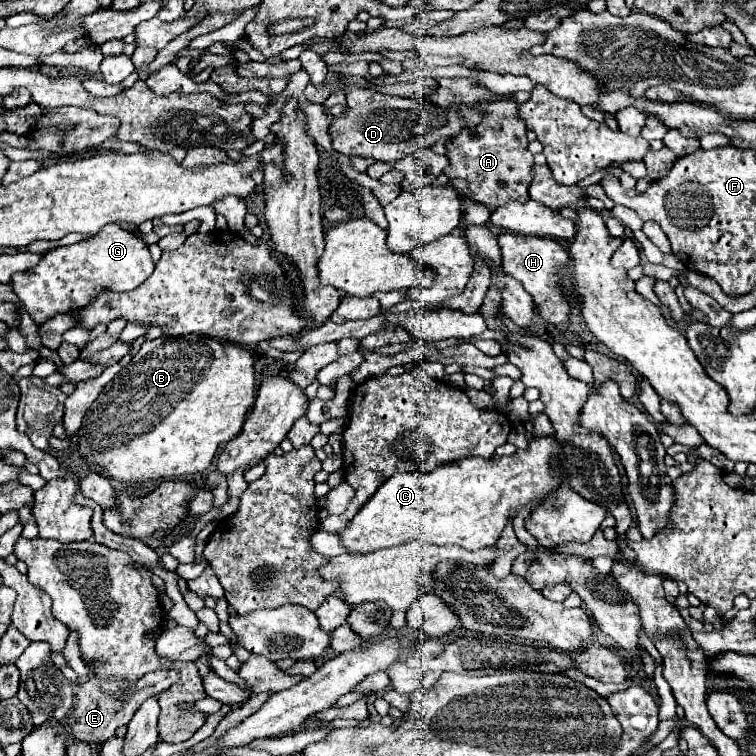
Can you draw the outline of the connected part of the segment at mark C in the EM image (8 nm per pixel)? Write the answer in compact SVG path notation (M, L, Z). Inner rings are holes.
M544 435L534 437L526 449L518 449L508 457L466 457L454 463L444 463L430 473L396 473L374 493L366 505L362 505L348 529L340 533L344 547L348 547L352 553L372 553L416 539L434 545L460 545L468 551L496 545L510 519L514 519L524 507L534 509L544 505L548 497L566 481L564 463L568 457L564 455L564 449L568 445L570 443L560 443L552 435Z

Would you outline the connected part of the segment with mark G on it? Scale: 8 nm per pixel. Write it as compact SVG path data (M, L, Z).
M112 223L110 227L104 227L98 235L86 241L48 251L34 269L14 273L12 289L28 315L40 325L58 313L68 313L88 305L94 295L98 295L98 291L104 287L112 291L134 289L152 271L154 261L142 239Z

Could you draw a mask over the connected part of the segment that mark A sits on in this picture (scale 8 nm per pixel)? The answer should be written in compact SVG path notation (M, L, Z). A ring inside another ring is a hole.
M498 99L492 105L482 105L482 111L486 117L478 127L470 127L446 143L450 165L444 169L444 175L450 181L464 179L472 191L468 199L482 201L492 207L500 207L508 201L526 201L534 157L528 151L526 125L518 119L518 105L510 99Z

